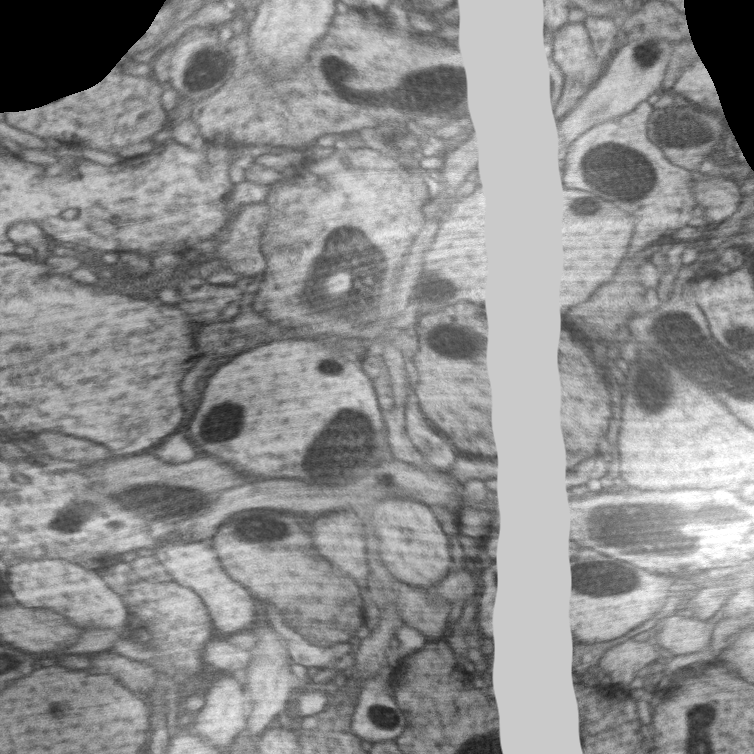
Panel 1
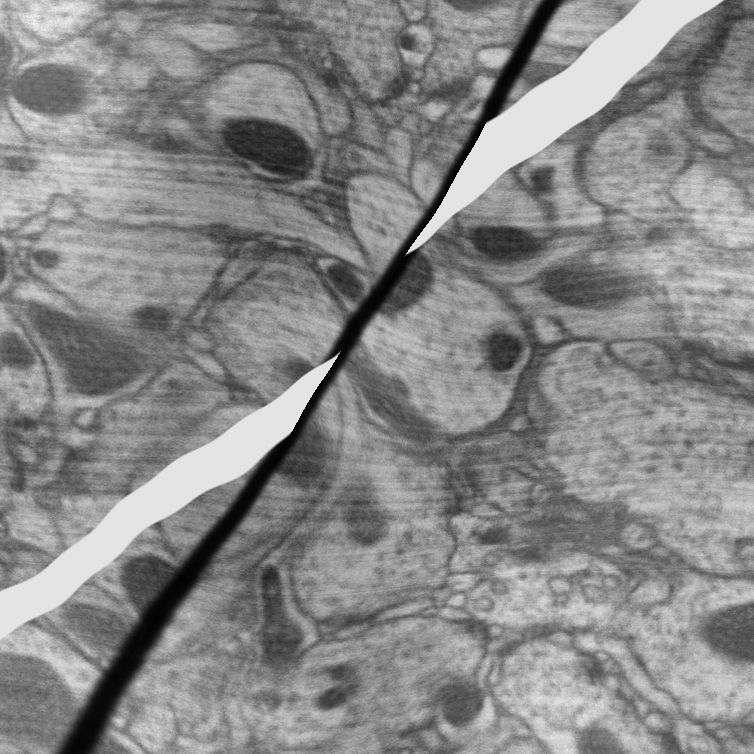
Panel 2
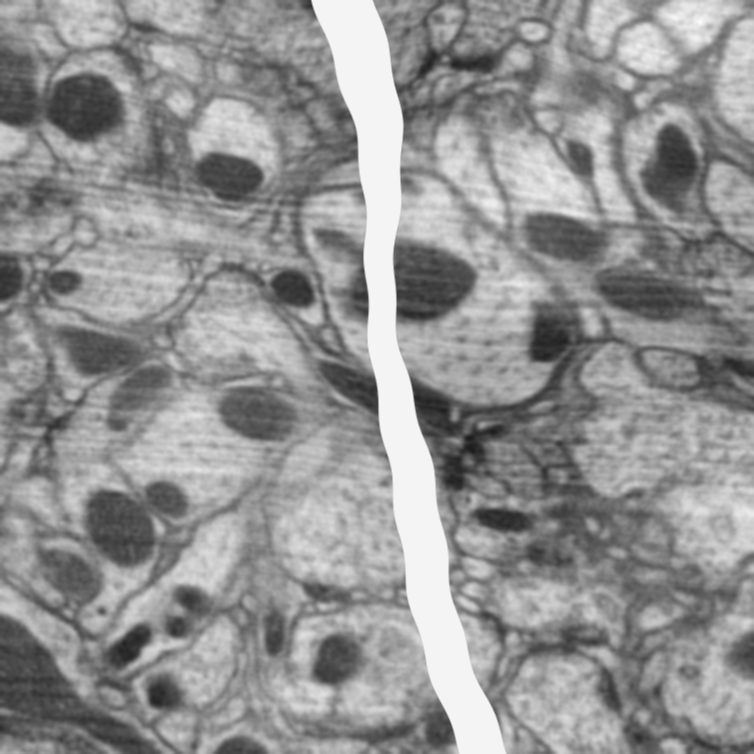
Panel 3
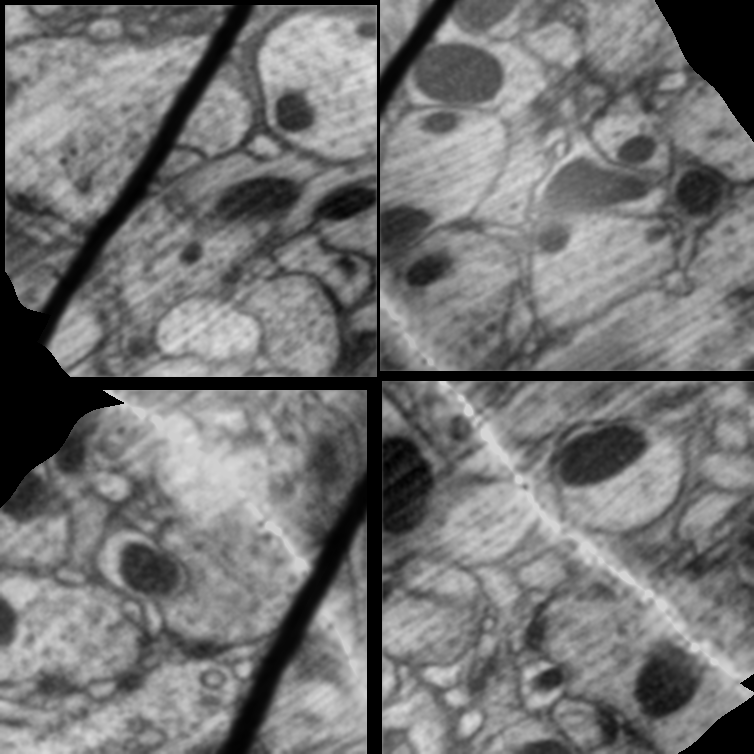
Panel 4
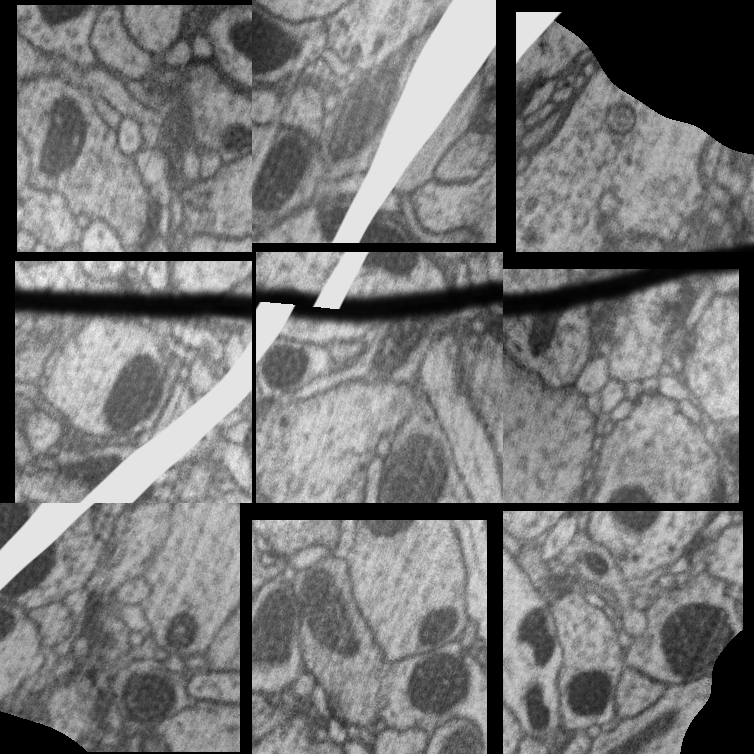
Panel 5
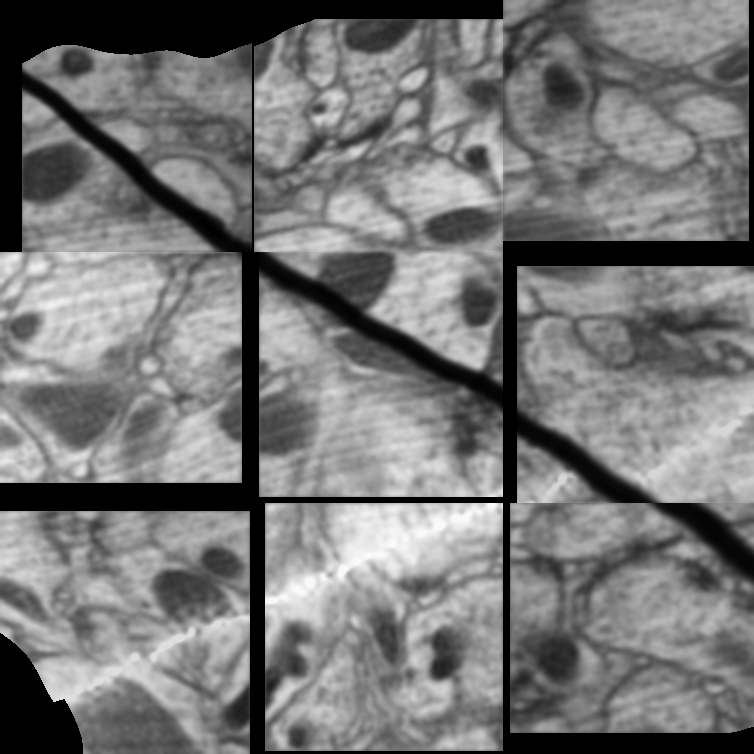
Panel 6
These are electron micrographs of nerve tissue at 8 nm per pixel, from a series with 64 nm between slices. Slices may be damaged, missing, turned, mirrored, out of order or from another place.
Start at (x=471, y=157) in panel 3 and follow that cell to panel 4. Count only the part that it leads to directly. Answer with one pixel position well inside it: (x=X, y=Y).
(x=441, y=578)

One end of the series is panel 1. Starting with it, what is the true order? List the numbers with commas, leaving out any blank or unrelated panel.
1, 4, 2, 6, 3, 5

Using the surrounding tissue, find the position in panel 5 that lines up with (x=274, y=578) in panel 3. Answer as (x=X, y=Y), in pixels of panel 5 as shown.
(x=545, y=544)

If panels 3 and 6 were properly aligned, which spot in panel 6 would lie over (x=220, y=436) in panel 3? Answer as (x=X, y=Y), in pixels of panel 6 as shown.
(x=233, y=454)

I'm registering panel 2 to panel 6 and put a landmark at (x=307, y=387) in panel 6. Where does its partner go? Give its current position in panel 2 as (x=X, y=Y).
(x=330, y=412)

